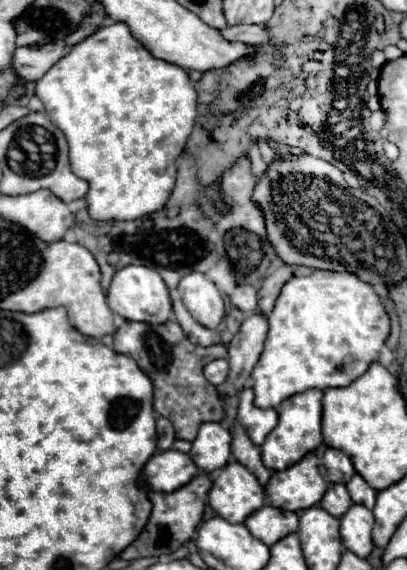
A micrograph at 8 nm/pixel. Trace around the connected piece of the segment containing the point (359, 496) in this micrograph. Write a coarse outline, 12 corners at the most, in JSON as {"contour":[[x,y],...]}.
{"contour":[[354,474],[346,484],[354,504],[368,510],[376,504],[376,490]]}

